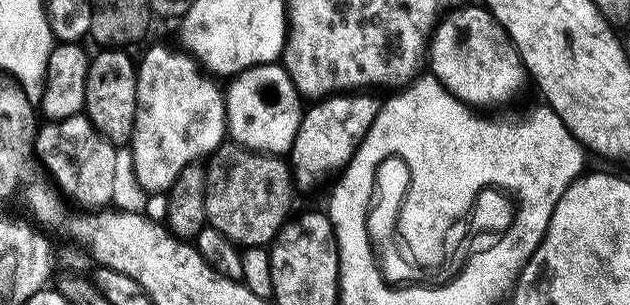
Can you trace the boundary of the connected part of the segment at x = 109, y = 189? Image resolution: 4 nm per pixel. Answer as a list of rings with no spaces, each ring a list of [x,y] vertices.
[[[84,115],[46,121],[34,141],[37,158],[52,176],[53,182],[67,198],[79,201],[82,207],[106,207],[118,189],[119,150]]]

